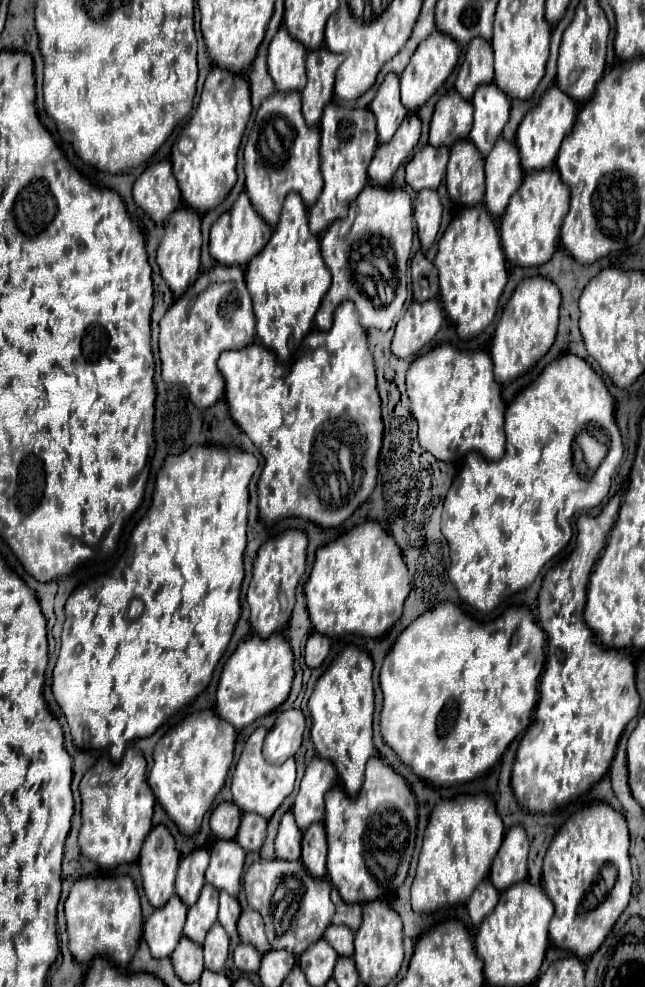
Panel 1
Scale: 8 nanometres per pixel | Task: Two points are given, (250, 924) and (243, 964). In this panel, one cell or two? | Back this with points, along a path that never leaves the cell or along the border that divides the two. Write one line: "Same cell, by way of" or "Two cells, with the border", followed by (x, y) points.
Two cells, with the border (240, 941), (253, 945), (254, 947), (256, 947), (256, 949), (259, 949), (263, 954)

